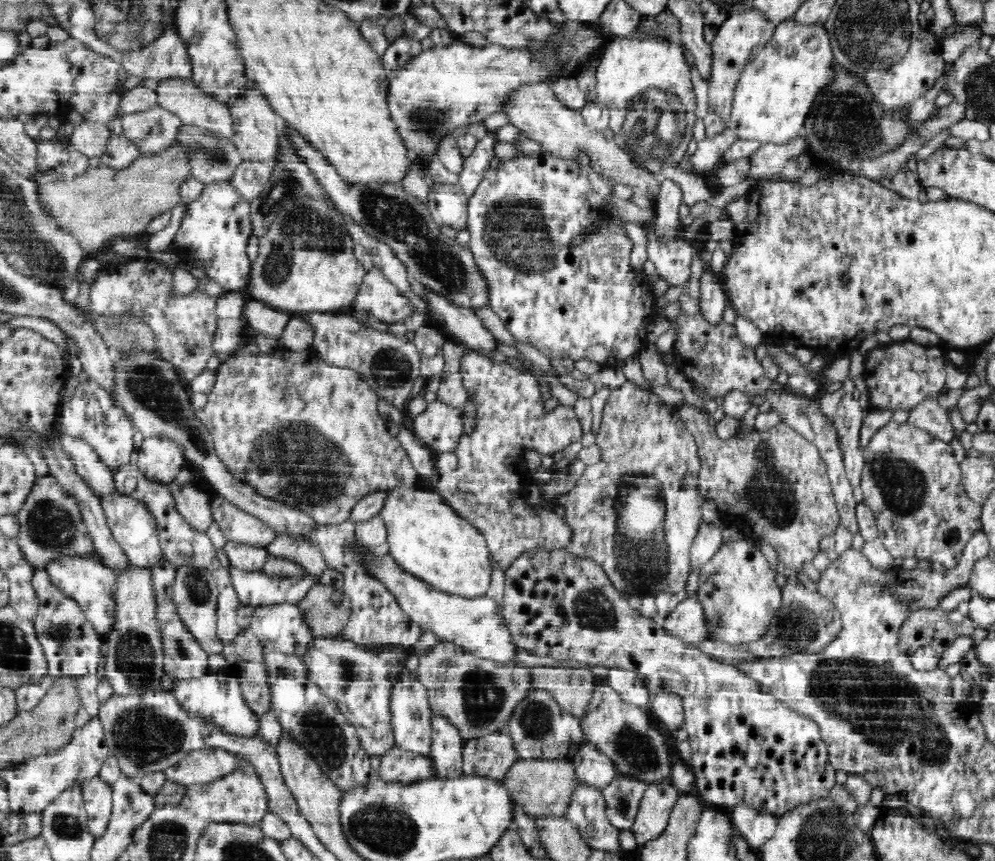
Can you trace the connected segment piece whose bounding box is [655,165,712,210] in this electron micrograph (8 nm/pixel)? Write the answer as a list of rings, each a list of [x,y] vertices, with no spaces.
[[[662,165],[661,169],[655,173],[660,182],[665,179],[677,180],[682,187],[684,196],[683,202],[692,210],[694,204],[708,200],[712,194],[708,191],[704,176],[696,175],[692,171],[684,170],[673,165]]]

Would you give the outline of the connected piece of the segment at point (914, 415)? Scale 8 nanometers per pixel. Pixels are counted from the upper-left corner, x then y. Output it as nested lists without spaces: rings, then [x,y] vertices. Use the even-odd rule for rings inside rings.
[[[926,399],[916,408],[908,411],[908,421],[917,430],[924,430],[930,436],[944,443],[954,439],[953,425],[949,415],[940,407],[937,399]]]

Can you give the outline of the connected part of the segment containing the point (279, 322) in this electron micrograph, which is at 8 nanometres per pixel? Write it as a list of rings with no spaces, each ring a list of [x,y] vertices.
[[[260,300],[250,301],[244,309],[249,326],[275,339],[288,321],[284,310],[272,307]]]

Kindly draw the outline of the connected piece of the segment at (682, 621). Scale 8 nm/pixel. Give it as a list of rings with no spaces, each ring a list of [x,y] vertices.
[[[696,594],[684,597],[668,618],[660,620],[660,624],[668,635],[682,641],[685,646],[698,646],[706,639],[702,607]]]

